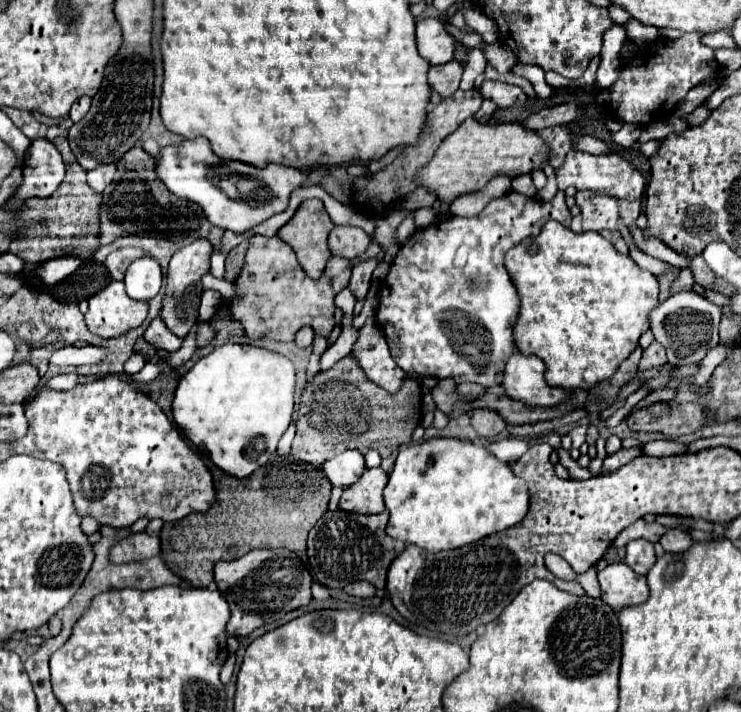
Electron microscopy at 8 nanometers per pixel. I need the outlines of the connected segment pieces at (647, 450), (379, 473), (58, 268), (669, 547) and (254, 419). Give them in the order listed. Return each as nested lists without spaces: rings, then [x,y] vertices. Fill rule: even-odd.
[[[653,440],[643,446],[643,454],[647,456],[675,456],[675,454],[685,454],[689,444],[679,442],[679,440]]]
[[[367,468],[359,482],[345,488],[339,500],[339,508],[355,514],[381,514],[385,512],[383,488],[387,484],[387,474],[383,468]]]
[[[53,258],[53,260],[45,262],[41,268],[37,268],[35,274],[43,282],[43,286],[53,286],[55,282],[73,274],[79,266],[81,266],[79,258]]]
[[[669,530],[663,538],[661,538],[661,544],[665,548],[665,552],[673,552],[673,554],[679,554],[679,552],[687,552],[691,546],[693,546],[693,540],[687,532],[681,532],[681,530]]]
[[[225,344],[215,348],[211,354],[203,356],[181,380],[175,390],[173,398],[173,420],[183,430],[183,434],[193,442],[193,446],[201,452],[207,452],[209,458],[217,468],[223,472],[235,476],[235,478],[247,478],[251,476],[259,466],[263,466],[269,456],[275,452],[279,438],[287,430],[293,414],[293,390],[295,390],[295,368],[291,360],[285,356],[255,348],[249,344]],[[261,440],[265,444],[263,452],[257,458],[249,458],[245,454],[245,448],[253,442]]]

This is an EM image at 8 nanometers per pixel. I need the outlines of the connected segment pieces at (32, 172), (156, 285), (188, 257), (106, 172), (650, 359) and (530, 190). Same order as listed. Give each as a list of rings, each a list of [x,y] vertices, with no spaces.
[[[45,138],[35,140],[25,156],[23,182],[7,200],[5,208],[17,214],[23,208],[25,200],[35,196],[49,196],[63,182],[63,176],[65,164],[55,146]]]
[[[145,256],[131,262],[131,266],[125,272],[125,286],[127,294],[133,300],[149,302],[155,298],[163,284],[163,272],[155,258]]]
[[[195,240],[193,244],[181,248],[179,252],[173,254],[169,268],[167,268],[167,290],[161,302],[161,320],[165,322],[165,326],[179,338],[185,338],[187,332],[191,330],[191,326],[197,320],[197,312],[199,312],[199,298],[203,294],[201,288],[201,278],[203,274],[209,272],[209,256],[211,256],[211,244],[209,240]]]
[[[101,164],[95,170],[87,172],[87,184],[101,194],[105,186],[113,182],[113,176],[115,176],[115,164]]]
[[[653,342],[645,352],[643,352],[643,358],[639,362],[639,370],[649,370],[649,368],[659,368],[667,364],[667,356],[665,356],[665,350],[659,342]]]
[[[519,176],[519,178],[513,178],[513,190],[523,192],[523,194],[529,194],[529,196],[535,196],[535,194],[537,194],[537,188],[533,186],[531,176]]]

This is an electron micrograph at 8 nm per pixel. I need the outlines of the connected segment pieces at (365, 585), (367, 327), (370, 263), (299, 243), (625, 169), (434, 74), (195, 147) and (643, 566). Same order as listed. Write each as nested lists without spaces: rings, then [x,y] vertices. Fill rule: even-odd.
[[[361,580],[361,582],[351,582],[347,592],[349,592],[349,594],[353,594],[353,596],[371,598],[371,596],[375,594],[375,586],[373,586],[373,584],[369,584],[369,582],[365,582],[365,580]]]
[[[375,318],[365,320],[351,354],[357,358],[367,378],[377,386],[385,388],[387,392],[397,392],[403,386],[407,374],[391,358],[383,330],[379,330]]]
[[[367,260],[367,262],[361,262],[359,266],[353,268],[353,276],[351,276],[351,282],[349,282],[349,290],[353,292],[353,296],[357,300],[363,300],[367,296],[369,282],[371,282],[371,272],[375,270],[375,266],[377,266],[375,260]]]
[[[305,200],[299,206],[299,210],[295,212],[295,216],[283,228],[279,228],[277,236],[295,250],[297,260],[299,260],[301,268],[305,270],[305,274],[309,278],[317,280],[317,278],[321,278],[321,274],[325,270],[325,264],[331,258],[331,252],[329,252],[329,246],[327,246],[327,236],[333,228],[335,228],[335,224],[331,222],[329,214],[325,212],[323,202],[321,200]]]
[[[571,150],[565,158],[563,168],[557,170],[557,184],[559,190],[565,190],[569,186],[575,186],[577,190],[593,190],[593,192],[601,192],[613,198],[623,198],[623,200],[639,200],[643,196],[643,188],[645,188],[645,176],[635,170],[627,160],[619,158],[619,156],[591,156],[587,152],[579,152],[579,150]]]
[[[455,60],[441,66],[431,66],[429,84],[441,98],[449,98],[459,88],[461,74],[463,74],[463,66]]]
[[[205,138],[185,140],[181,144],[163,148],[157,156],[155,172],[175,196],[197,202],[205,210],[211,224],[239,234],[283,212],[289,206],[291,192],[301,186],[301,180],[307,178],[307,174],[301,170],[281,164],[255,168],[243,162],[225,162],[211,150]],[[225,182],[231,182],[235,194],[225,194]]]
[[[633,540],[627,544],[625,564],[629,564],[637,574],[647,574],[655,564],[655,550],[653,544],[647,540]]]

